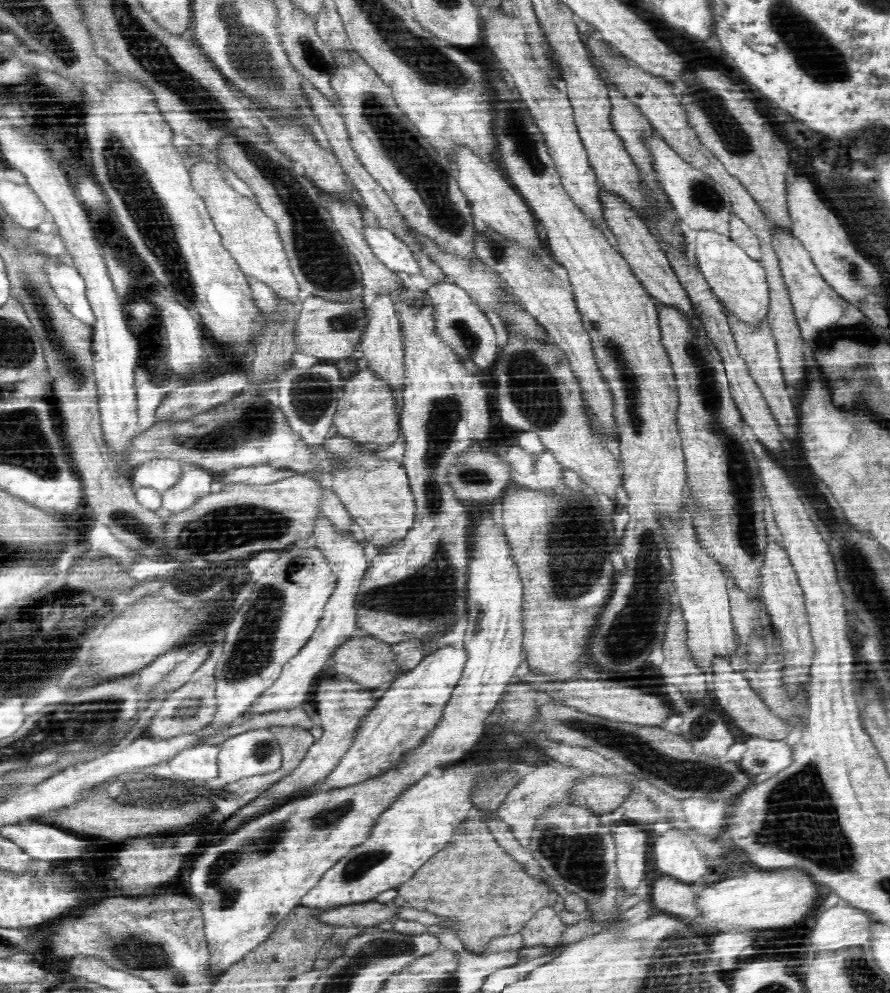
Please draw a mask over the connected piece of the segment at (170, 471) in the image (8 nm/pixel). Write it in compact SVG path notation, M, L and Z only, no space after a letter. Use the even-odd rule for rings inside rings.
M154 458L140 468L134 469L134 482L138 482L140 486L152 486L159 493L163 493L175 482L182 474L182 464L170 458Z

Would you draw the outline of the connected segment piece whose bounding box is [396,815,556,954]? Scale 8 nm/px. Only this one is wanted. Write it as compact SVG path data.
M470 815L454 830L445 847L396 889L414 909L438 917L436 928L456 936L460 944L480 954L496 939L521 933L538 910L555 904L553 887L537 880L500 846L482 819Z

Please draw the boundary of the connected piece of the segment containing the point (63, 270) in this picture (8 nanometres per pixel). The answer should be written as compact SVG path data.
M44 264L44 275L61 304L86 325L95 323L95 316L87 299L85 280L76 265Z

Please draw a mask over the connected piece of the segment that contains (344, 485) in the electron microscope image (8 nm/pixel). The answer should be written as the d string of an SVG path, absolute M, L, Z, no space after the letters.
M341 434L330 436L323 447L328 450L329 456L340 463L340 468L334 469L331 474L334 484L330 487L363 531L364 542L372 543L379 551L380 544L388 544L388 540L396 540L396 536L410 532L414 516L413 494L406 470L398 466L396 460L380 460L378 456L370 454L364 444Z

